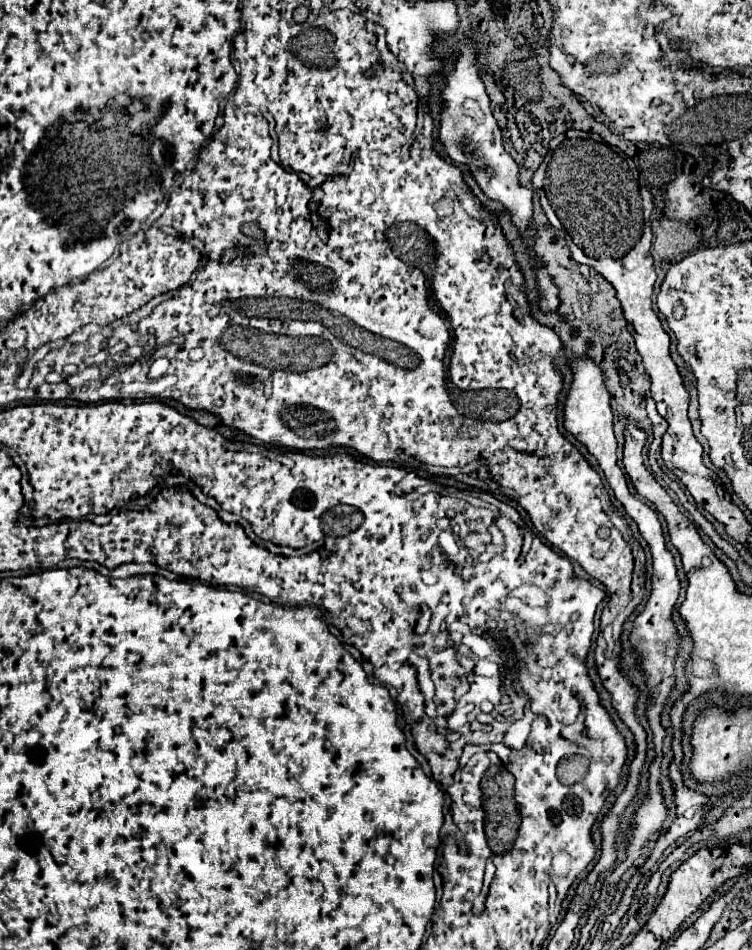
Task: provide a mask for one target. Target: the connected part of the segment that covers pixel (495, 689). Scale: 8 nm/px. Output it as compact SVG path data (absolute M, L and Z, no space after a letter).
M472 674L466 675L470 688L462 696L462 707L467 703L479 705L485 701L491 702L495 707L500 706L502 698L502 679L497 677L482 677Z

